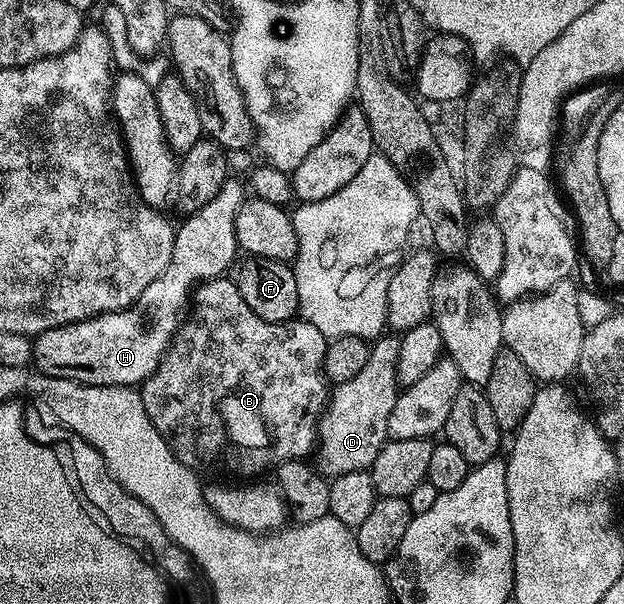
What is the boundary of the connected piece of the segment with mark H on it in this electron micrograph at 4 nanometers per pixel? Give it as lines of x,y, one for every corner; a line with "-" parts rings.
234,176
227,177
226,183
216,192
216,196
212,196
212,200
208,200
203,206
197,207
193,211
195,214
182,227
179,225
175,229
168,268
164,268
164,272
160,272
160,276
156,276
156,280
152,280
152,284
144,288
142,295
130,307
118,311
117,314
97,314
95,318
52,328
37,335
33,339
33,365
47,378
71,378
74,382
89,382
92,386
137,387
158,373
158,366
165,358
174,335
181,330
187,317
192,291
201,282
211,282
214,278
223,277
227,273
226,269
235,265
234,257
239,257
240,254
236,240
236,216
247,197
247,191
242,191
241,184

